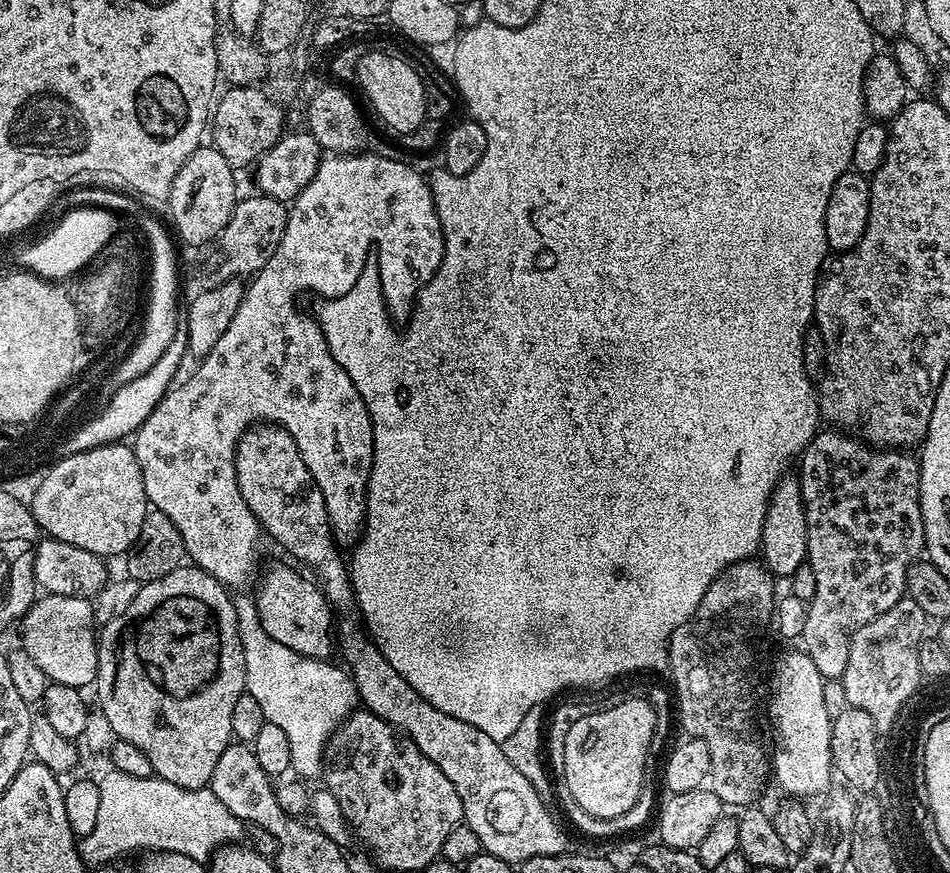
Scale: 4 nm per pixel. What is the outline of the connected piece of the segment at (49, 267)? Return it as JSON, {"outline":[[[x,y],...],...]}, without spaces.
{"outline":[[[104,206],[73,207],[69,211],[68,220],[61,225],[58,222],[37,244],[27,245],[27,256],[21,260],[27,271],[35,272],[45,278],[67,278],[76,275],[102,251],[119,233],[119,217]]]}

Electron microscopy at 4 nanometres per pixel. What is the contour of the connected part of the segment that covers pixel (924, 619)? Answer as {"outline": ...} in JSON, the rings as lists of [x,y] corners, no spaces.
{"outline":[[[905,598],[894,602],[894,606],[886,610],[886,614],[878,614],[874,622],[866,622],[866,626],[856,631],[850,642],[850,658],[846,658],[846,670],[842,677],[844,696],[848,699],[845,700],[847,707],[866,710],[866,714],[870,714],[870,718],[882,729],[890,731],[895,727],[897,723],[895,720],[904,703],[920,688],[922,673],[918,662],[918,650],[922,641],[926,639],[924,627],[929,627],[929,624],[928,614],[922,612],[922,606],[918,606],[918,602]]]}

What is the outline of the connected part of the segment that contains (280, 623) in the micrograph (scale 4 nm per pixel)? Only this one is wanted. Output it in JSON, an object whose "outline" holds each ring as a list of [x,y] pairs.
{"outline":[[[288,564],[265,567],[255,585],[256,613],[262,622],[262,630],[266,630],[274,642],[282,642],[282,646],[290,646],[290,650],[306,658],[331,661],[334,656],[333,610],[316,581]]]}

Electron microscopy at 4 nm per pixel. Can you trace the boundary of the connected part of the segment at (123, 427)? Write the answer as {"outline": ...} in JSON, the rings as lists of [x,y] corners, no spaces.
{"outline":[[[182,306],[176,312],[174,338],[171,339],[170,345],[166,346],[166,351],[161,358],[158,358],[150,370],[142,374],[140,378],[136,378],[126,386],[122,386],[121,390],[116,391],[108,401],[106,412],[97,414],[99,419],[95,424],[88,425],[88,428],[84,428],[81,433],[73,431],[69,440],[64,445],[59,445],[59,455],[73,456],[103,444],[119,443],[131,437],[140,428],[142,422],[153,413],[154,407],[175,383],[176,374],[179,372],[184,358],[188,356],[188,344],[189,314],[187,307]]]}

